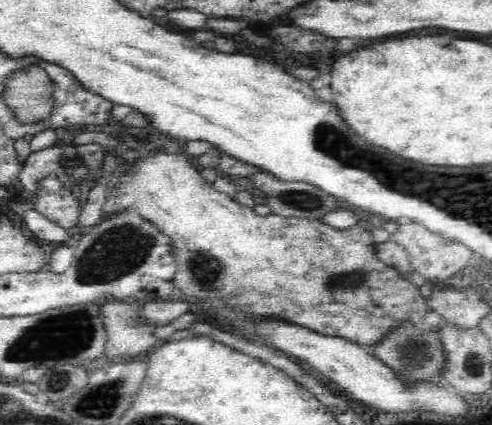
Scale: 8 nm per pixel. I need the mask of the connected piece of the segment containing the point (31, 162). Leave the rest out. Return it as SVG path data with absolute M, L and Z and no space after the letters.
M55 144L53 147L49 147L49 149L32 151L24 162L18 179L20 179L22 187L26 188L32 201L35 199L37 184L45 175L55 173L55 176L60 176L65 174L59 163L59 159L61 159L61 146L64 145Z

